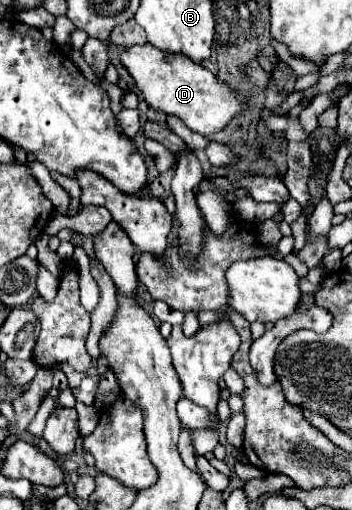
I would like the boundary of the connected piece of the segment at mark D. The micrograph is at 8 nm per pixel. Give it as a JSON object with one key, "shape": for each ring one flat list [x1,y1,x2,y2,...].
{"shape":[[146,43,122,49,118,59,134,79,136,87,142,91,148,107,178,117,186,127,200,135,210,135,224,129,226,123,230,123,234,115,242,111,242,103,226,85,222,85,208,69,196,65,184,55,168,55]]}

